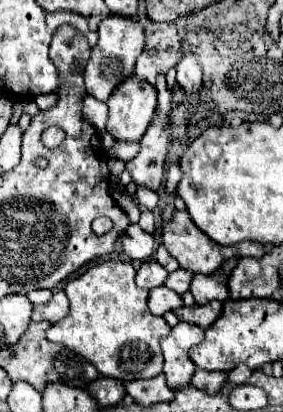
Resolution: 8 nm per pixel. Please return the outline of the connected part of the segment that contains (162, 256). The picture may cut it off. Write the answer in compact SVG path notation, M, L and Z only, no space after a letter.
M160 242L160 244L158 244L158 248L156 248L156 260L158 260L158 262L160 262L168 272L172 272L172 270L178 270L178 268L180 268L180 264L178 264L170 254L168 254L168 250L164 248L164 244L162 244L162 242Z

